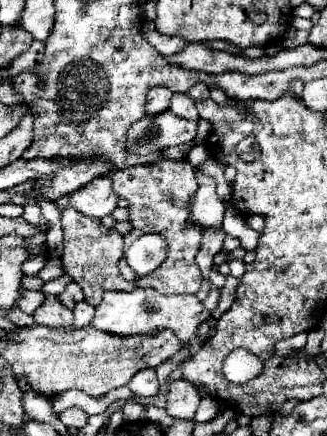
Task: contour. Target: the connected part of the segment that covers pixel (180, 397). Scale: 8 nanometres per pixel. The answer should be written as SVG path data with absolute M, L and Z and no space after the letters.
M174 381L168 389L168 407L166 411L172 417L178 419L194 419L198 403L200 403L200 393L190 381Z

